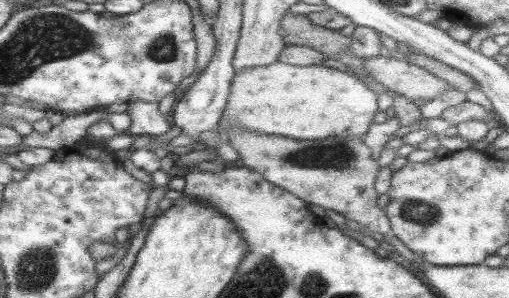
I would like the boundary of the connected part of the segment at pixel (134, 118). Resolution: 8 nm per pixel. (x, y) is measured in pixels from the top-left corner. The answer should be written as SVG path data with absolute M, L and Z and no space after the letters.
M127 101L125 113L130 117L130 124L123 133L134 137L137 135L157 137L167 133L171 126L164 116L159 114L157 104L158 102Z

